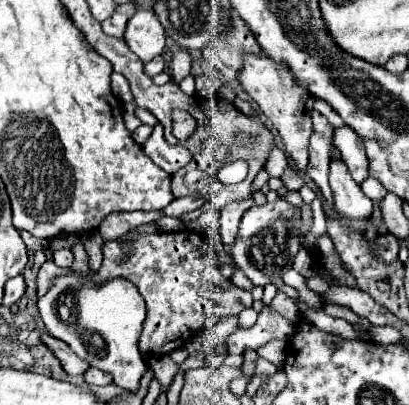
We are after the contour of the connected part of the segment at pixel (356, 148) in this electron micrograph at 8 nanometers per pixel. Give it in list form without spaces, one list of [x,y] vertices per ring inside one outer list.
[[[344,125],[344,127],[334,129],[332,143],[342,153],[342,161],[348,165],[354,181],[362,183],[368,177],[368,173],[366,173],[368,159],[366,159],[366,153],[364,153],[362,139],[350,127]]]

